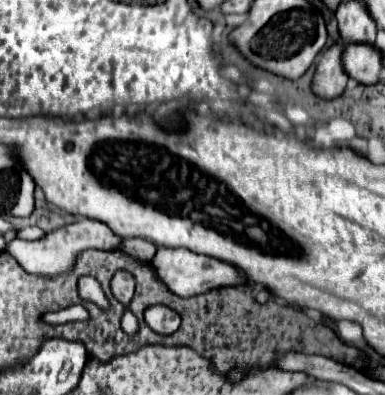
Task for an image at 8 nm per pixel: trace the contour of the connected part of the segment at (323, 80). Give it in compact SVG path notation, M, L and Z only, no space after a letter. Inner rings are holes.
M338 41L334 43L322 57L322 61L316 67L312 91L324 99L332 99L342 95L348 75L342 65L342 53L344 53L344 43Z

